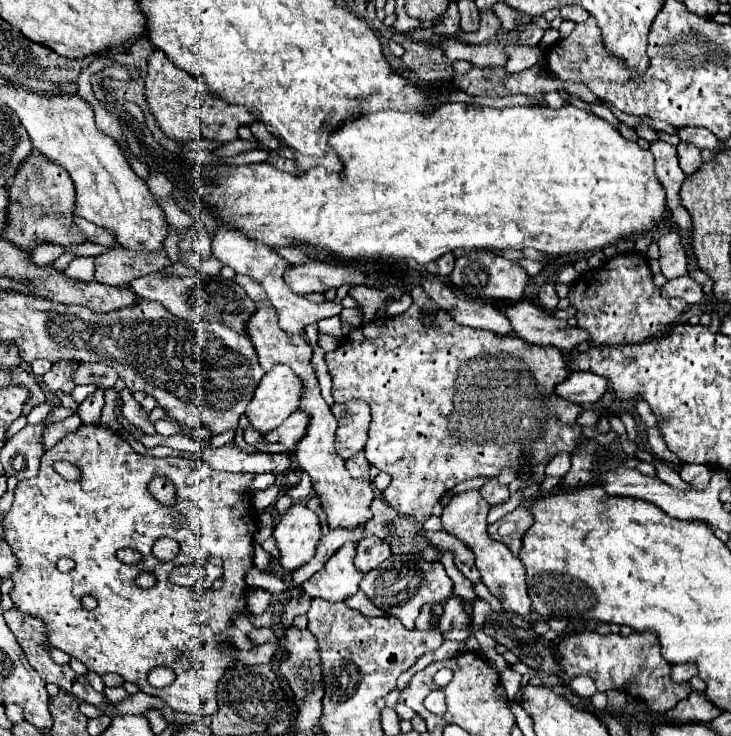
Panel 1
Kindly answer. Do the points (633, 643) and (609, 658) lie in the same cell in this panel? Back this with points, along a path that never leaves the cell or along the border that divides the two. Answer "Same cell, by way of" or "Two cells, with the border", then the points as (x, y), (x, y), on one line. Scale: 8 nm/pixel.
Same cell, by way of (622, 655)

